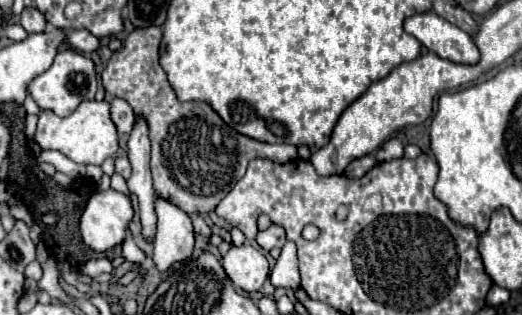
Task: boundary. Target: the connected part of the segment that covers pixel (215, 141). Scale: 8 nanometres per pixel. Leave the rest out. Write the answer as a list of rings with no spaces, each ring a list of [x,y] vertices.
[[[160,27],[130,31],[122,41],[122,47],[112,53],[102,71],[106,95],[126,99],[134,109],[134,115],[148,123],[148,137],[152,143],[150,169],[158,197],[178,205],[188,215],[210,213],[240,181],[240,177],[246,173],[246,165],[252,159],[260,157],[276,163],[296,161],[298,153],[294,145],[270,145],[254,141],[230,129],[210,105],[202,101],[178,101],[166,73],[158,63],[160,41]]]

